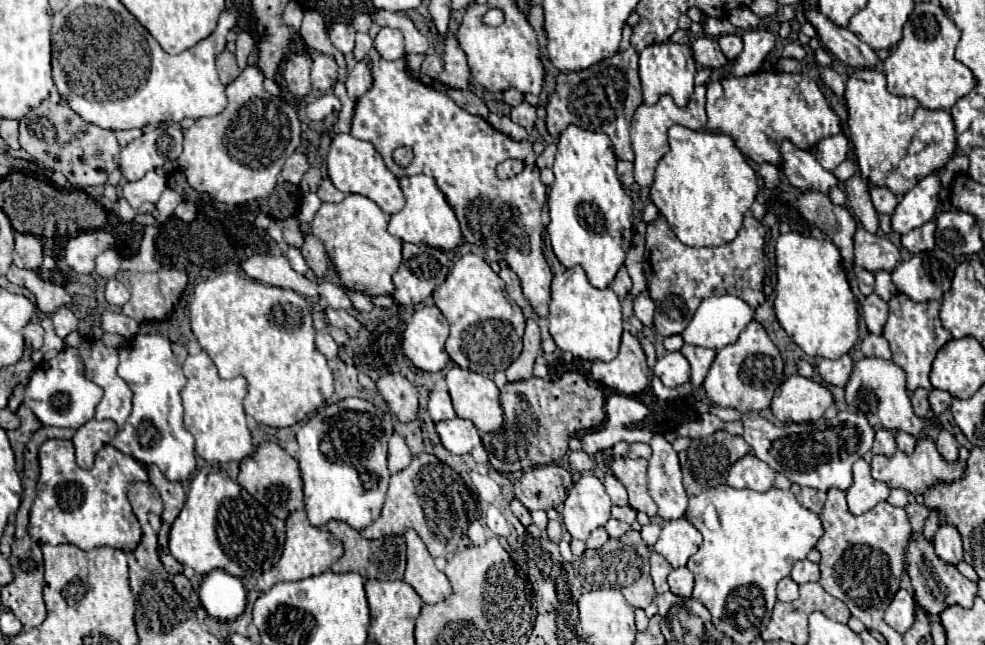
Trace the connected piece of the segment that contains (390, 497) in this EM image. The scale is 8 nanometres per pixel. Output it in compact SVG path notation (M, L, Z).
M433 454L415 456L407 468L407 474L409 472L413 474L413 478L391 478L389 480L381 516L371 526L367 526L361 534L365 538L381 538L385 534L401 536L407 528L413 528L421 536L421 540L425 542L433 558L453 554L453 550L457 548L459 540L465 536L467 526L469 526L463 500L457 492L457 482L453 480L455 472Z

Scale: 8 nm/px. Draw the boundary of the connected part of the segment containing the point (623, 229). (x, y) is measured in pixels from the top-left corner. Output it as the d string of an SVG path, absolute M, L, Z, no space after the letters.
M569 126L567 130L561 132L559 144L557 144L557 154L555 154L555 164L553 164L553 174L555 182L551 184L549 192L549 238L555 256L565 268L581 266L587 272L589 282L595 288L607 288L619 268L625 262L625 256L633 244L633 200L625 194L617 172L615 172L617 158L613 154L613 144L607 134L603 132L589 132L579 126Z

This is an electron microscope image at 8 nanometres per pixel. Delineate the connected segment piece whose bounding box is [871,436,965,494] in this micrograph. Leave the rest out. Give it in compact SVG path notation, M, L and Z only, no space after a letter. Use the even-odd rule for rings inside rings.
M921 436L917 440L917 446L915 446L913 454L905 454L905 452L897 450L891 458L873 456L871 474L873 474L875 480L885 482L889 488L901 488L901 490L911 492L911 494L925 494L931 486L953 484L953 482L961 480L965 476L965 462L963 460L945 462L945 458L941 458L941 454L937 450L935 440L931 436Z

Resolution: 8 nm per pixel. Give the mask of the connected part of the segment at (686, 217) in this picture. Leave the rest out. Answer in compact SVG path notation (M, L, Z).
M669 128L671 150L661 158L651 200L667 218L675 236L687 246L721 246L731 242L743 222L743 214L755 202L759 190L757 176L729 134Z

